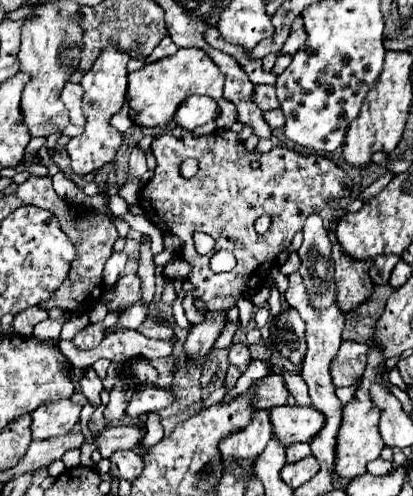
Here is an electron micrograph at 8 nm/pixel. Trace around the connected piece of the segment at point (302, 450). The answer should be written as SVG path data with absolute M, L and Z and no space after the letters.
M293 443L291 447L287 447L287 463L295 463L303 457L307 457L311 453L309 443Z

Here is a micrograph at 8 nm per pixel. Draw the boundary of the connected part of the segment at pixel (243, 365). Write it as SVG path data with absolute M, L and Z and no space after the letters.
M233 343L233 345L231 345L231 363L237 365L241 371L245 371L245 369L249 367L249 361L251 361L251 355L249 355L247 345L243 345L243 343Z

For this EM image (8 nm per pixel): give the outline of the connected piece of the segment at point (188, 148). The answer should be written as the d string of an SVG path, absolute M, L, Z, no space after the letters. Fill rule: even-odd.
M175 127L175 129L167 131L165 135L155 137L151 149L157 157L157 167L155 167L153 179L141 189L139 203L141 203L143 215L153 225L157 225L161 231L177 235L183 241L181 257L193 265L193 269L187 277L193 283L193 291L189 291L187 297L183 299L185 315L191 325L195 325L197 319L203 321L203 317L205 317L205 313L195 307L197 299L201 299L205 303L207 311L217 311L217 309L227 311L229 307L235 305L235 295L239 295L239 293L251 295L259 287L263 287L263 283L269 275L269 269L277 263L277 255L291 245L293 235L303 227L305 219L311 213L319 213L333 197L347 197L351 193L351 185L353 185L351 177L327 157L321 157L321 155L307 155L305 157L305 155L299 155L299 153L289 151L285 147L273 147L265 155L247 153L243 143L237 139L237 133L233 133L229 129L217 129L211 135L193 137L191 131L187 131L183 127ZM185 157L193 157L199 161L199 173L193 179L183 179L179 175L179 165ZM263 213L271 217L271 227L267 233L259 235L259 233L255 233L253 223ZM197 231L207 233L215 239L215 247L211 253L199 255L195 251L193 233L197 233ZM219 249L231 251L237 259L235 269L231 269L229 273L213 273L209 269L209 259Z

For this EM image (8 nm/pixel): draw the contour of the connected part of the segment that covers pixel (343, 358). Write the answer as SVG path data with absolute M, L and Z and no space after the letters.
M351 341L341 343L341 349L331 361L331 377L335 387L351 385L355 377L365 371L367 351L369 351L369 345L363 345L363 343L351 343Z

